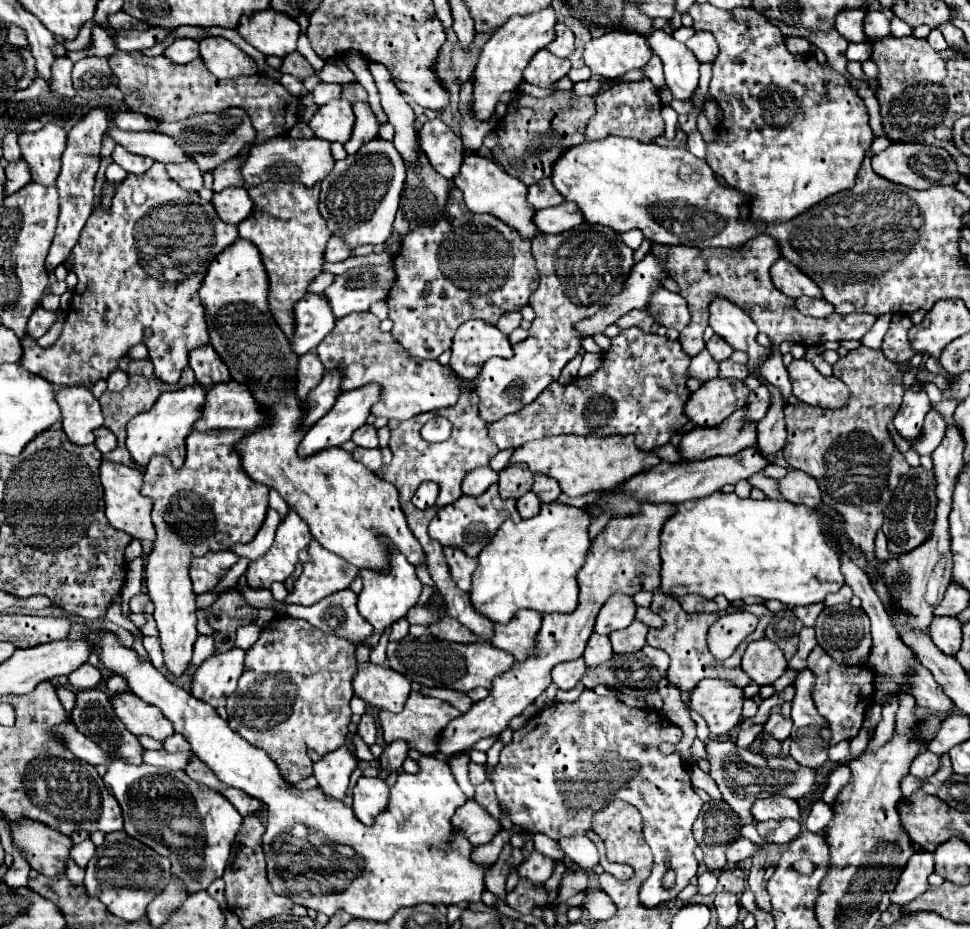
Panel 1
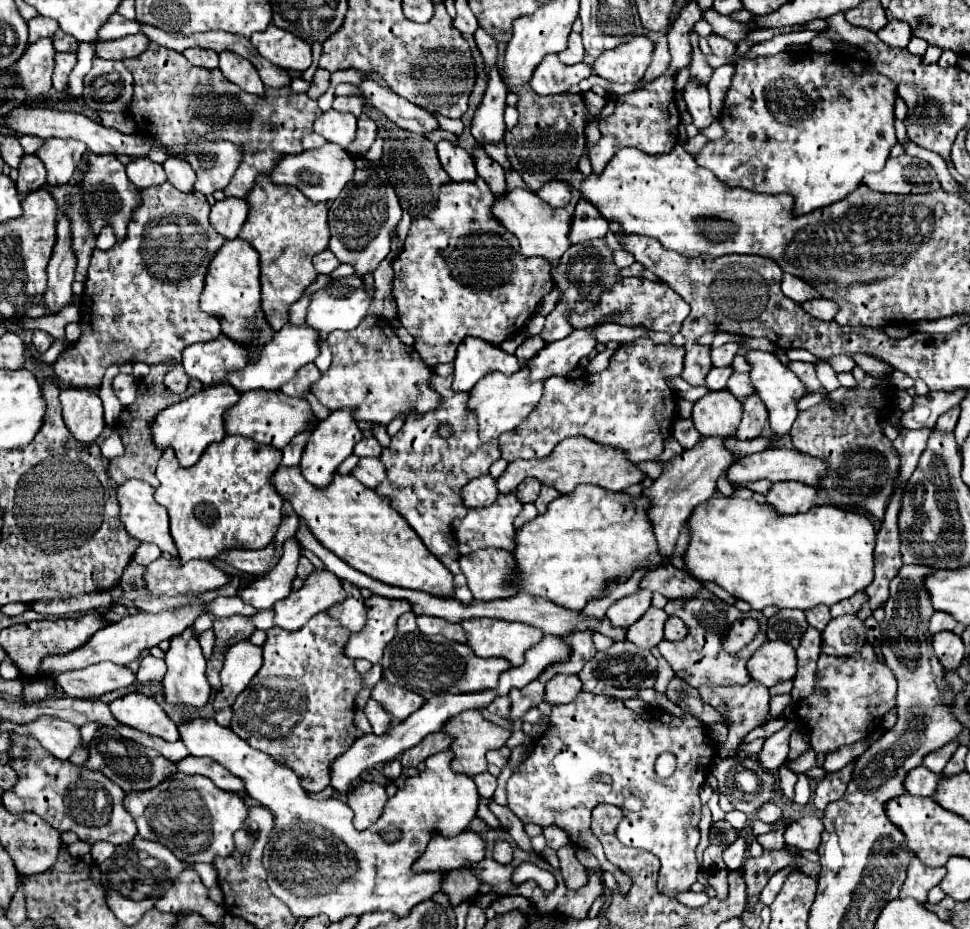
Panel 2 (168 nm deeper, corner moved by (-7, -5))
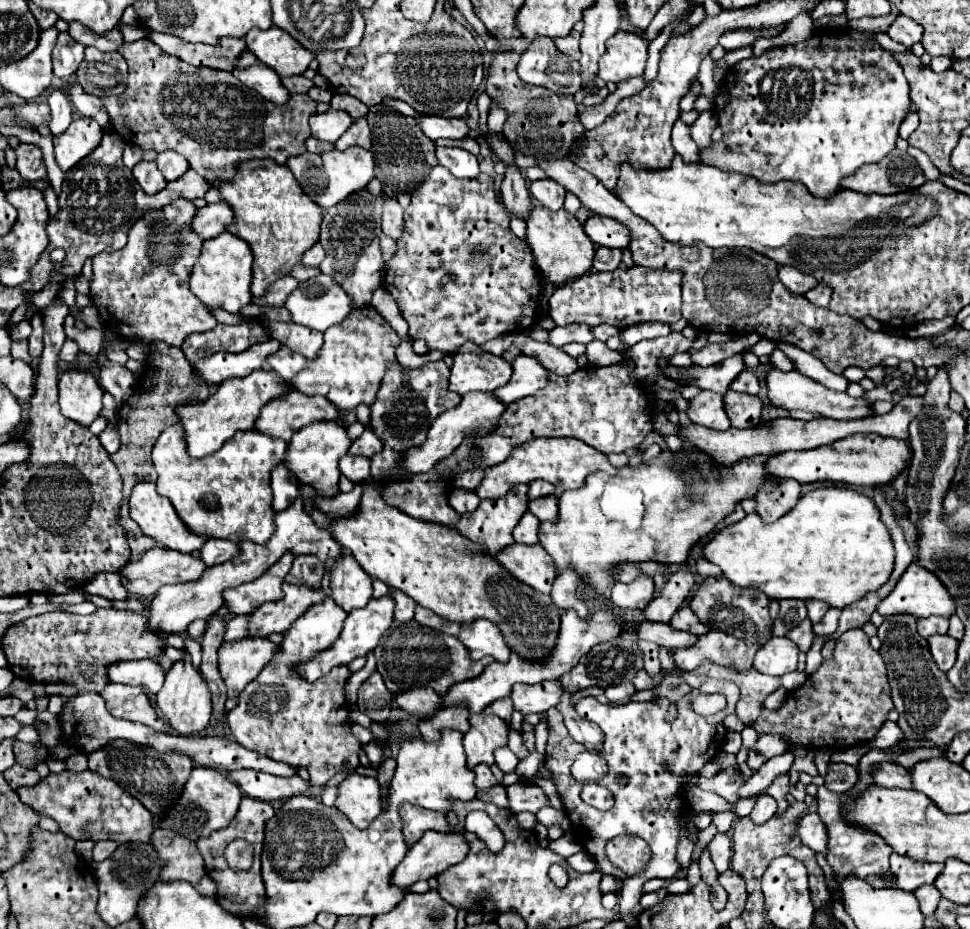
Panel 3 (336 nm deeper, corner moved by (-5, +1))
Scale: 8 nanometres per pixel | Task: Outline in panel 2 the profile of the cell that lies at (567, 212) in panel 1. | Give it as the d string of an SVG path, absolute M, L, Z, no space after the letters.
M579 200L575 206L575 214L571 218L571 228L567 238L573 244L577 244L577 242L587 242L587 240L605 236L607 232L609 232L609 224L601 220L601 214L597 212L597 208L593 208L593 204L589 204L587 200Z

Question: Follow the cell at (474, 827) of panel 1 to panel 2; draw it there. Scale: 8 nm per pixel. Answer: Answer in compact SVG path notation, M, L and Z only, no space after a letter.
M465 830L455 838L435 836L429 842L425 854L415 862L415 870L451 872L461 866L471 866L485 856L485 848L485 840L473 830Z

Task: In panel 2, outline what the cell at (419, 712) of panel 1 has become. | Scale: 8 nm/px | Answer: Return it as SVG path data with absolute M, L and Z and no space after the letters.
M465 710L461 712L459 716L453 716L445 722L445 726L441 728L445 734L453 736L453 742L449 746L449 750L453 752L453 762L451 762L451 768L455 772L463 772L463 774L479 774L479 772L485 772L487 770L487 760L485 760L485 754L487 750L493 750L493 748L501 748L505 744L505 740L511 736L509 730L493 724L493 722L487 722L477 710Z

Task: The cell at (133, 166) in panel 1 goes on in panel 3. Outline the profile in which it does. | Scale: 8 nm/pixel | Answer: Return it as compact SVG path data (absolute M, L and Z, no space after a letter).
M139 162L133 168L133 176L135 176L135 180L139 182L139 186L143 188L145 194L157 194L167 184L167 180L163 178L163 174L155 166L155 162Z

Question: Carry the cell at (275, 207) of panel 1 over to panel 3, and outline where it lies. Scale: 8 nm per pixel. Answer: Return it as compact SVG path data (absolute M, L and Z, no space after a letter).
M247 160L237 166L237 172L229 180L209 180L209 186L221 192L221 198L233 208L233 222L227 230L245 240L253 250L253 280L251 294L263 296L269 284L283 278L305 250L319 240L321 210L303 194L299 182L287 166L279 166L271 160Z

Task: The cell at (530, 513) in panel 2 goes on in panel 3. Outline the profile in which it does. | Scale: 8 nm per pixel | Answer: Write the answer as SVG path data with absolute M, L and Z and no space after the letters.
M527 512L513 530L515 542L527 544L527 546L533 546L533 544L539 542L537 534L539 534L539 520L535 516L531 516L531 512Z

